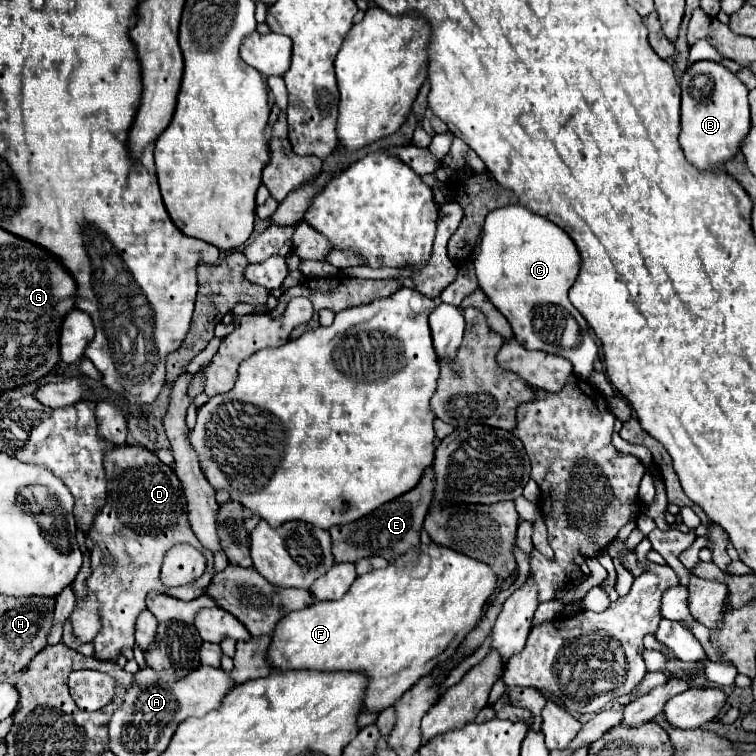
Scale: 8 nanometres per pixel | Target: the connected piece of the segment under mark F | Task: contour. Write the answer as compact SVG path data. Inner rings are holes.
M419 545L417 549L411 549L411 553L401 555L395 565L389 565L387 569L375 569L369 571L361 577L357 577L351 585L351 589L339 599L339 601L317 601L301 611L293 611L287 617L283 617L277 623L277 629L273 633L273 645L269 645L269 661L273 661L273 667L279 671L287 671L287 669L317 669L317 671L359 671L369 675L369 685L365 687L365 709L367 713L379 713L387 707L391 707L405 691L409 691L413 687L413 683L417 683L421 677L427 677L439 663L445 663L447 659L453 657L453 653L457 651L457 647L461 645L461 641L465 639L465 635L479 623L481 615L483 615L483 605L487 603L487 599L491 597L491 593L497 587L497 575L483 563L473 561L471 557L465 557L461 553L455 553L451 549L445 549L441 545Z

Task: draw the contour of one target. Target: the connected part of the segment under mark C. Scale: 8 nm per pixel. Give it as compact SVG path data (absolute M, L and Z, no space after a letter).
M523 205L501 207L487 215L483 231L481 231L479 253L475 257L475 271L477 271L479 287L483 289L487 299L511 323L515 339L525 349L537 349L537 351L561 355L573 363L577 377L587 379L593 371L593 361L597 357L597 345L595 345L595 339L591 335L587 321L567 299L567 293L577 279L579 267L581 267L581 255L573 239L561 227L553 225L549 219L531 213Z

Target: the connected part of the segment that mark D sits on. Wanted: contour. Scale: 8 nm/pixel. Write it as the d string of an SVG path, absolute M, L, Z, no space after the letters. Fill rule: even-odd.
M113 445L113 449L105 453L105 475L107 475L107 501L97 511L97 517L93 519L93 525L87 531L87 537L97 543L95 551L99 553L99 557L111 555L115 563L111 567L109 565L103 567L99 559L93 561L91 565L93 573L87 581L87 587L89 591L95 591L101 603L101 617L103 617L103 629L93 639L95 657L115 659L121 655L119 651L123 647L133 647L135 643L133 627L137 615L145 609L147 593L161 591L181 601L197 599L214 575L214 556L197 541L195 533L191 531L191 525L187 521L187 503L181 489L181 481L177 479L171 467L163 465L157 459L155 453L139 445ZM127 541L137 543L137 551L133 551L129 545L125 547ZM177 543L189 543L199 551L205 551L207 569L201 575L201 581L169 589L161 583L159 573L165 551ZM103 549L111 549L111 553L109 551L103 553Z

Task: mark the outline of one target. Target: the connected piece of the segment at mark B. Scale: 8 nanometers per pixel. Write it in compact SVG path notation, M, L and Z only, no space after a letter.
M697 61L689 65L681 77L681 133L679 143L689 163L697 169L723 167L741 147L751 129L749 121L749 89L727 67L715 61Z

